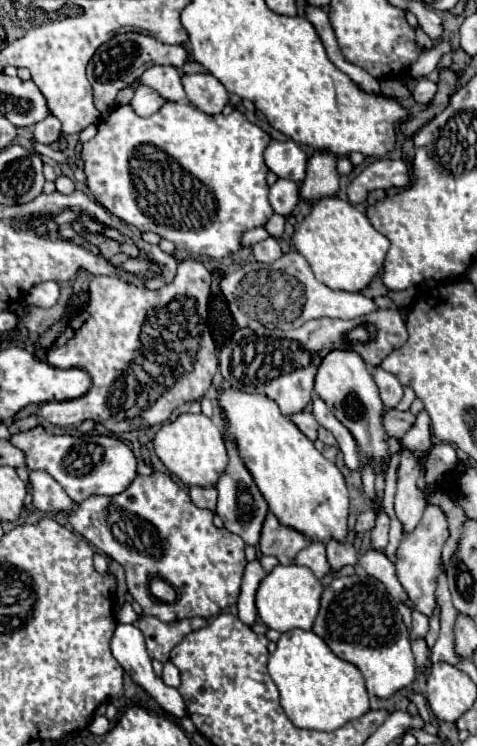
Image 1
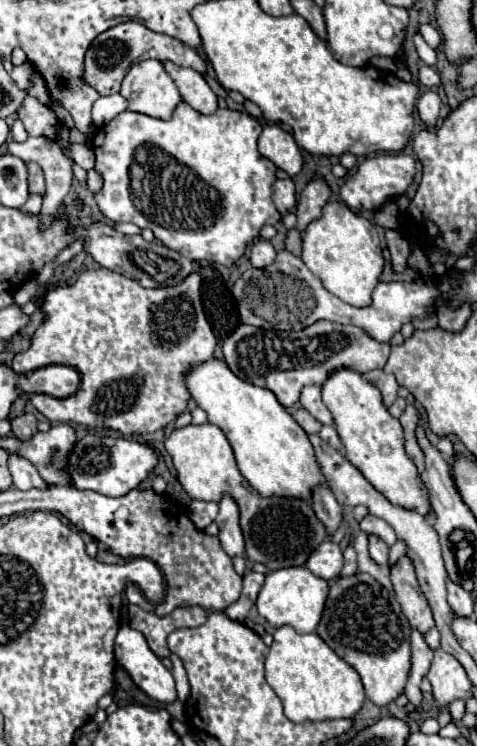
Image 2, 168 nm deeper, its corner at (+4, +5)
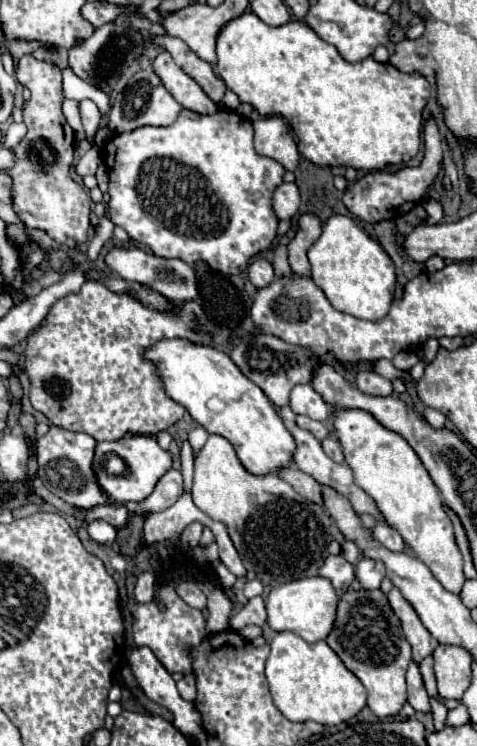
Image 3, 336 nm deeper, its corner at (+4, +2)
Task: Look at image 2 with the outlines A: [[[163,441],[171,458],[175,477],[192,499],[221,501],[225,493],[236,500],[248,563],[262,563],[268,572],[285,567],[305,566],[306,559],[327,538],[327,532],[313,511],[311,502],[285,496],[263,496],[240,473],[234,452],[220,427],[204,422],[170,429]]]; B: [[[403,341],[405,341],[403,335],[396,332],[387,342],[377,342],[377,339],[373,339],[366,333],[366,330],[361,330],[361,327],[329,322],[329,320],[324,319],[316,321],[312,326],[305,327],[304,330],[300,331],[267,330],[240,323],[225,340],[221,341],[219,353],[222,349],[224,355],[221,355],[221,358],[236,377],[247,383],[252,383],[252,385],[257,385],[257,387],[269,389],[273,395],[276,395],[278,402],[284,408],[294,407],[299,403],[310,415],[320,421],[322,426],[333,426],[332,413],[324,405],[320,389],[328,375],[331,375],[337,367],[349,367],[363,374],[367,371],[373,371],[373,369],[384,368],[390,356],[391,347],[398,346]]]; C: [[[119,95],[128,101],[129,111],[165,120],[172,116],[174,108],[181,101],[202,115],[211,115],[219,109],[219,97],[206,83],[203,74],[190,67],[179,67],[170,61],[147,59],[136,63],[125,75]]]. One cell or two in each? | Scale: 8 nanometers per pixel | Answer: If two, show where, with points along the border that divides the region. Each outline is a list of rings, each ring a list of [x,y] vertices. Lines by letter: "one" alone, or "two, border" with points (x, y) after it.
A: one
B: two, border (319, 386), (316, 384), (307, 385), (300, 392), (299, 402)
C: two, border (163, 62), (164, 70), (173, 80), (183, 100)

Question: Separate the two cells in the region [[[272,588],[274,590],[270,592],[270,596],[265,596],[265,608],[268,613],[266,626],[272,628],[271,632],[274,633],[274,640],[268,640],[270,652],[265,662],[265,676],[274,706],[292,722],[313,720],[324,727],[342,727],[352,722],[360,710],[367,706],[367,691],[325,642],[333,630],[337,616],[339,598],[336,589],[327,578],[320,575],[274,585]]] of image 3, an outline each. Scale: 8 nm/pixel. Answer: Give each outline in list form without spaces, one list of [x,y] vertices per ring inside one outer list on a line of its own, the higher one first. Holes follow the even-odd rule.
[[[320,575],[311,576],[308,578],[301,578],[300,580],[293,580],[286,584],[272,586],[274,590],[270,592],[270,596],[265,596],[265,608],[268,613],[267,628],[272,628],[272,633],[289,631],[300,638],[306,640],[310,644],[325,640],[330,631],[333,630],[334,621],[337,616],[337,603],[339,602],[336,589],[332,586],[332,583]]]
[[[289,631],[272,634],[265,662],[265,676],[274,706],[292,722],[313,720],[330,727],[342,727],[367,706],[362,682],[340,660],[325,640],[310,644]]]

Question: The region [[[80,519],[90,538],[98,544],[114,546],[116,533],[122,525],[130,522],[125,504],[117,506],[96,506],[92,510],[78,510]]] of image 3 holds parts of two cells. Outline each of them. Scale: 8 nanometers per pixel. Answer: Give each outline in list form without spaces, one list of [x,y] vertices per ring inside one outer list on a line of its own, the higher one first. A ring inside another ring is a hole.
[[[117,503],[117,506],[96,506],[92,510],[78,510],[80,519],[86,524],[92,520],[105,520],[117,528],[130,522],[125,504]]]
[[[92,520],[85,524],[85,529],[90,538],[98,544],[114,546],[118,528],[108,524],[105,520]]]

